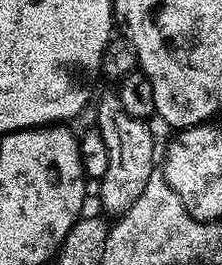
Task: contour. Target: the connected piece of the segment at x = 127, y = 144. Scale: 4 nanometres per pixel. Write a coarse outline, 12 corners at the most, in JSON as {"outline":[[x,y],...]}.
{"outline":[[113,91],[98,100],[96,130],[108,146],[97,185],[121,214],[155,175],[154,132]]}

